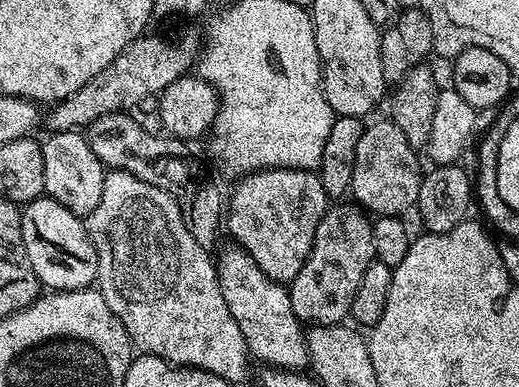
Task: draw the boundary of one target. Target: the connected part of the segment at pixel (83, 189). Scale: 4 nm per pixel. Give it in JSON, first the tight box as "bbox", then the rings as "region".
{"bbox":[42,130,106,219],"region":[[[75,130],[52,132],[42,142],[42,168],[46,171],[44,194],[58,200],[62,208],[70,208],[79,218],[87,219],[88,215],[98,208],[102,201],[102,184],[106,168],[94,156],[94,148],[90,148],[87,137]]]}

